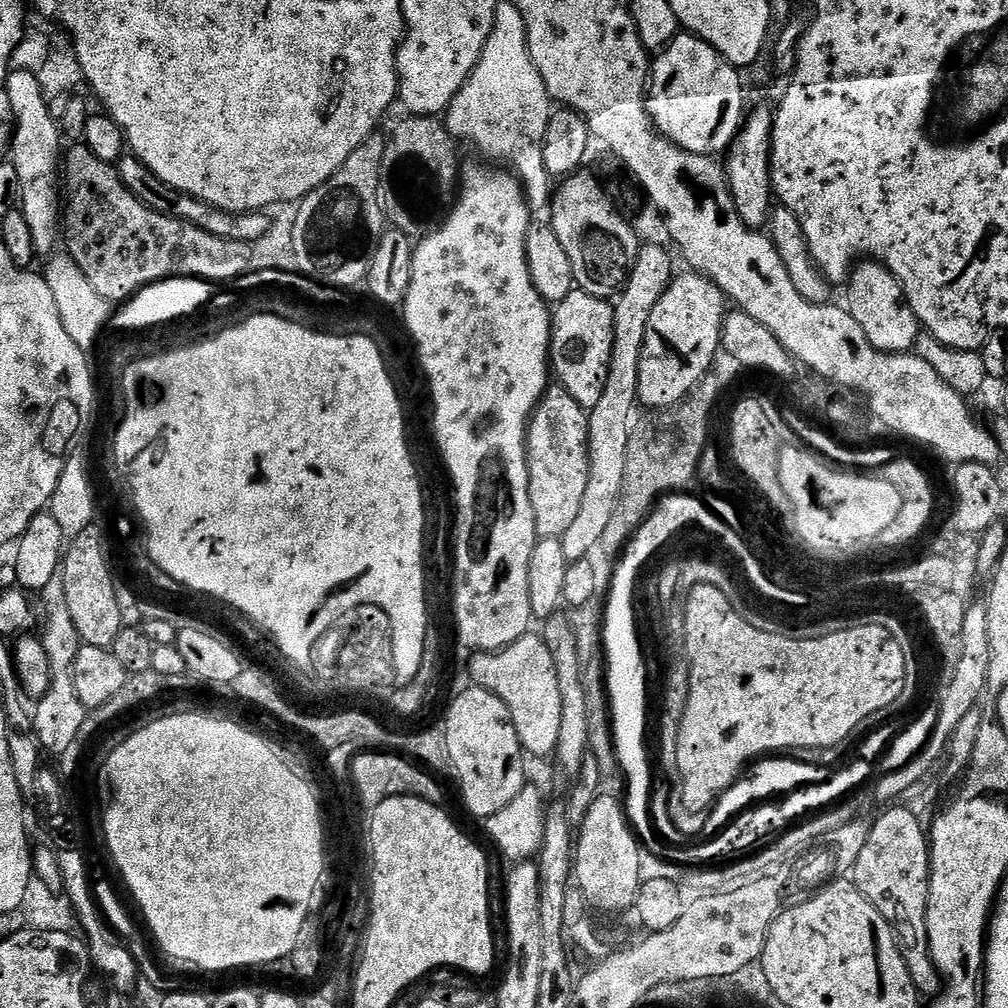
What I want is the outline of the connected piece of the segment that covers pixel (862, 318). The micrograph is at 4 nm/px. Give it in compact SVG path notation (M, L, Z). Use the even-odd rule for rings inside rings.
M860 262L852 269L850 279L847 281L848 312L866 330L866 338L870 338L870 346L880 352L895 352L908 354L915 349L916 340L919 338L922 325L920 319L904 297L904 288L900 279L887 268L883 262Z

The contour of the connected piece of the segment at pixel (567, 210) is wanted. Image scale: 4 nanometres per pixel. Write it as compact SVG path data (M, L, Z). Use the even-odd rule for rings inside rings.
M588 170L576 171L559 181L558 187L550 197L551 212L550 223L554 234L558 234L558 242L562 242L562 250L566 250L566 258L570 258L575 287L591 296L615 297L628 283L628 273L638 258L642 239L640 240L639 234L632 229L631 222L616 209L616 204L608 197L607 190L588 173Z

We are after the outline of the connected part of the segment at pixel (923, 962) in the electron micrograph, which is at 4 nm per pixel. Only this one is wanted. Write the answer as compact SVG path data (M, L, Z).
M890 806L882 816L878 817L876 822L872 822L868 830L868 837L866 838L866 846L862 846L862 854L858 854L858 862L852 867L850 873L850 879L856 888L863 896L868 899L870 906L874 906L874 910L878 910L878 914L882 914L882 918L886 918L886 922L892 927L892 933L896 936L896 945L900 948L902 958L906 962L906 970L910 970L910 978L914 982L916 991L920 993L924 998L935 998L939 996L940 989L942 987L942 981L938 970L934 966L932 961L932 955L930 954L930 942L928 941L928 935L926 934L926 910L928 909L928 878L932 874L932 854L930 851L930 836L926 831L926 824L923 824L921 817L911 812L910 809L905 806Z

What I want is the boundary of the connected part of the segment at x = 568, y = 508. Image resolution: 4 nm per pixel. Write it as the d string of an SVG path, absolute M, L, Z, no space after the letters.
M549 387L528 422L528 493L534 506L537 537L563 538L570 530L588 481L588 412L566 389Z

